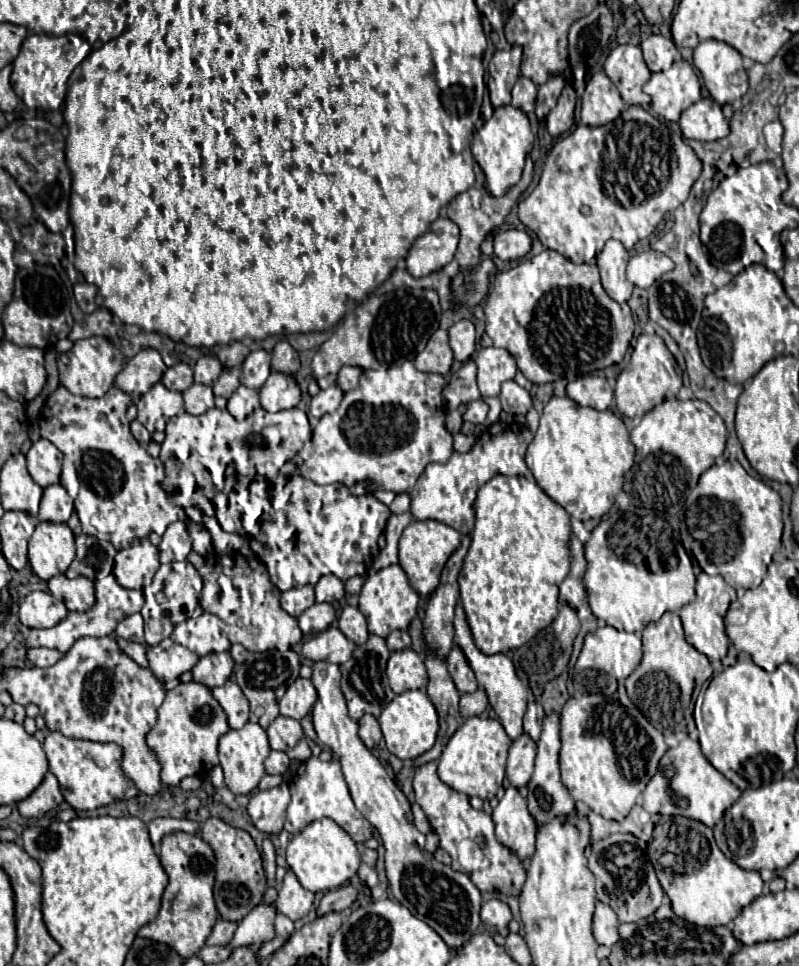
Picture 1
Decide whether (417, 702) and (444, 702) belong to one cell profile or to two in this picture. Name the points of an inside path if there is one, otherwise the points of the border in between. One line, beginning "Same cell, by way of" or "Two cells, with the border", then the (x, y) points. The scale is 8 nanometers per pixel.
Two cells, with the border (413, 760), (433, 748), (439, 730), (437, 710), (431, 703), (426, 690)

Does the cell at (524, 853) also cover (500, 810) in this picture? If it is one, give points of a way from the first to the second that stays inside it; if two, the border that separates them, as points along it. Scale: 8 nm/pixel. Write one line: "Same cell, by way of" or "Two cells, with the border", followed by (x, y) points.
Same cell, by way of (504, 812)

